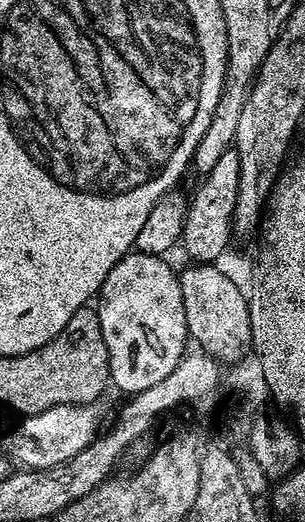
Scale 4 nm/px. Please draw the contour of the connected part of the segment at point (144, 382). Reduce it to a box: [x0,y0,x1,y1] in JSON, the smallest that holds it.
[97,251,189,394]

